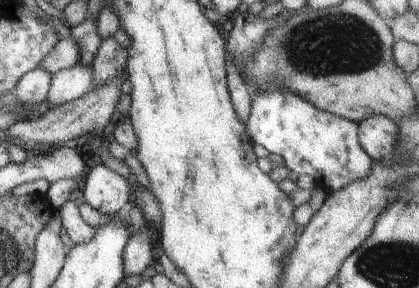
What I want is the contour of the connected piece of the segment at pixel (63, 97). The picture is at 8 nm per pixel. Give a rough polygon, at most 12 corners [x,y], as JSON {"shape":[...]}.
{"shape":[[92,64],[54,73],[42,108],[64,105],[95,88]]}

